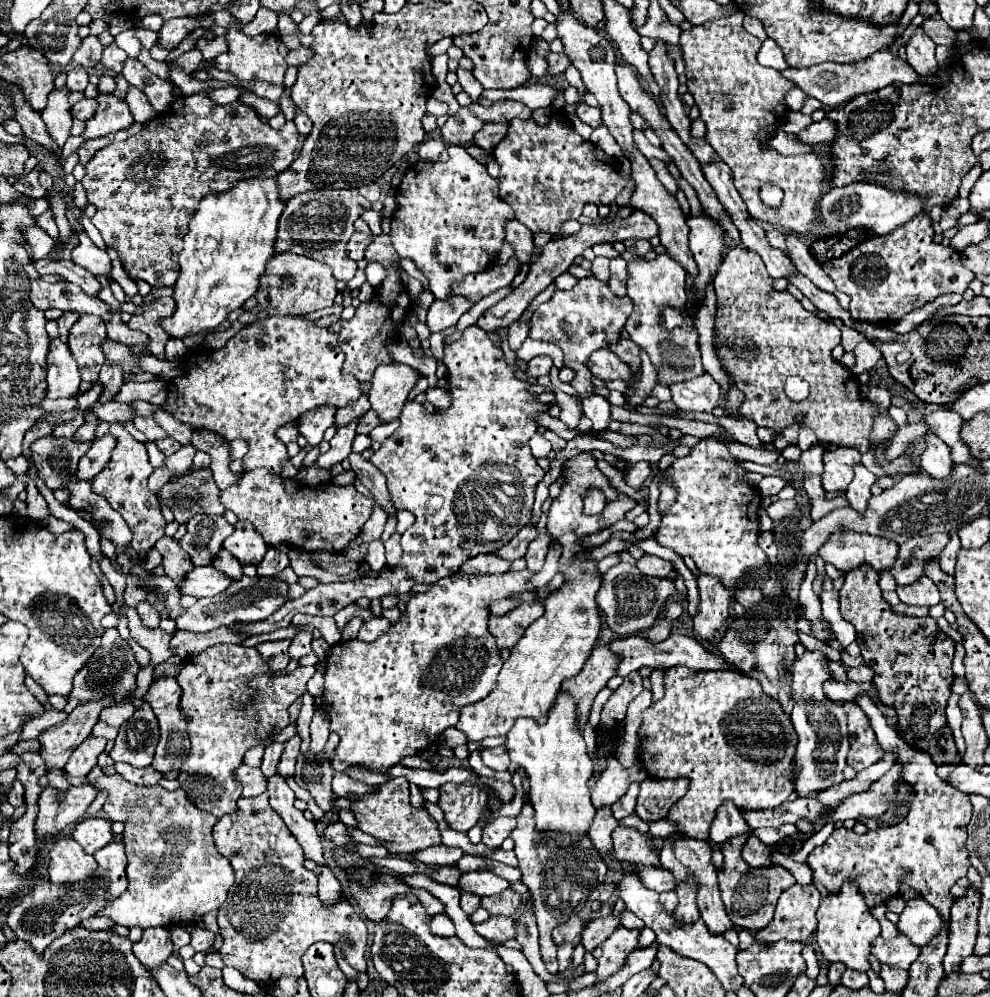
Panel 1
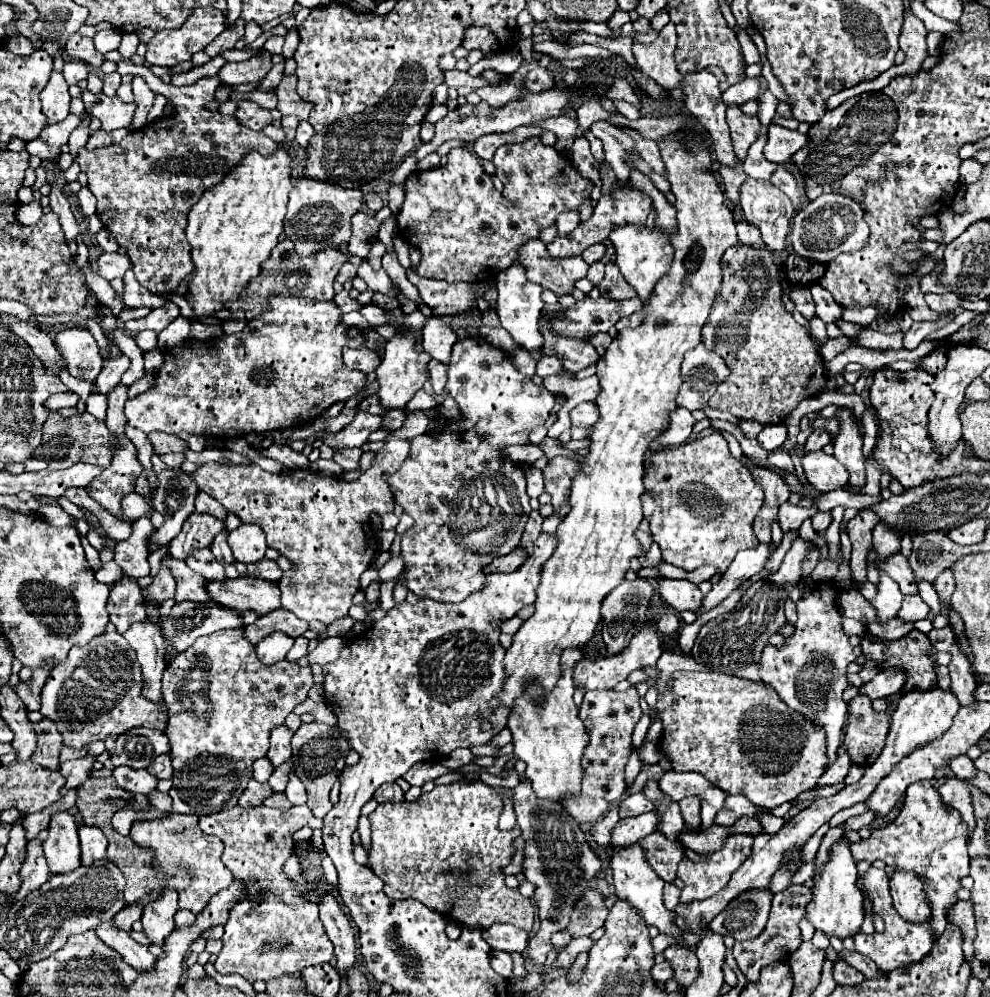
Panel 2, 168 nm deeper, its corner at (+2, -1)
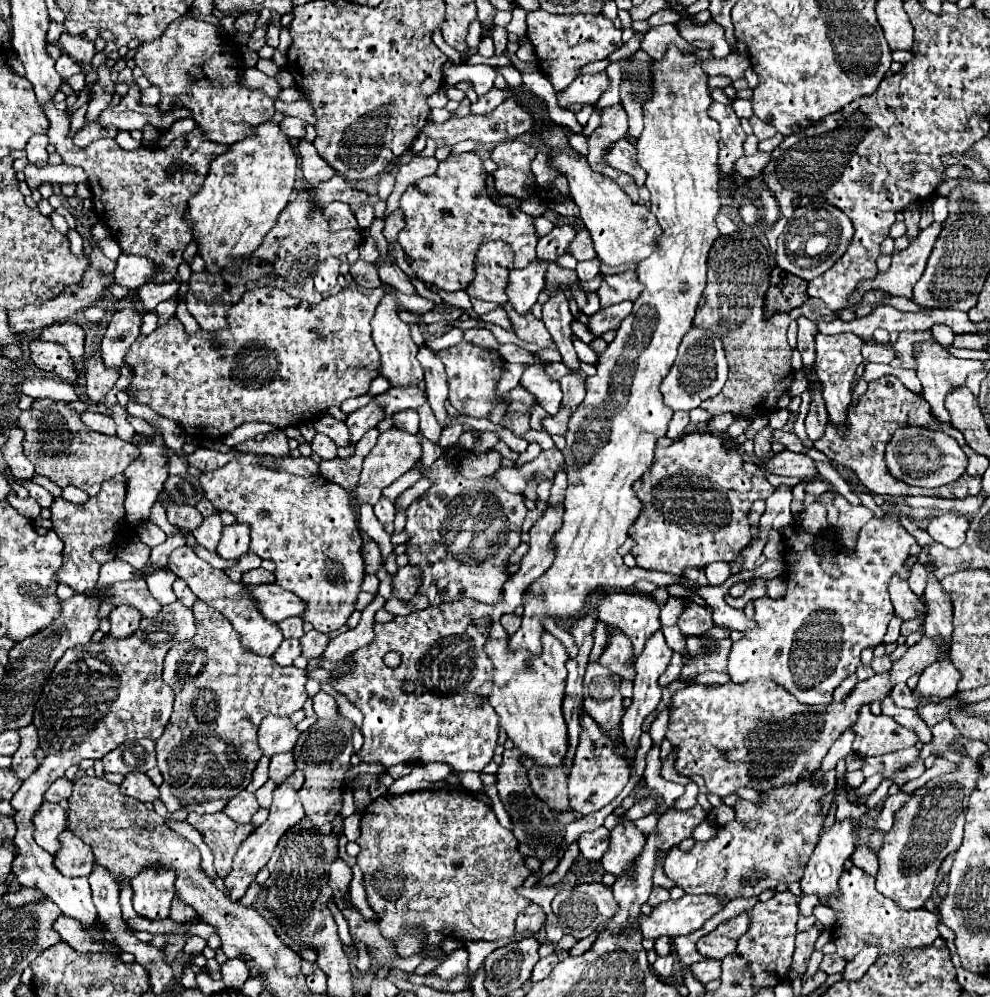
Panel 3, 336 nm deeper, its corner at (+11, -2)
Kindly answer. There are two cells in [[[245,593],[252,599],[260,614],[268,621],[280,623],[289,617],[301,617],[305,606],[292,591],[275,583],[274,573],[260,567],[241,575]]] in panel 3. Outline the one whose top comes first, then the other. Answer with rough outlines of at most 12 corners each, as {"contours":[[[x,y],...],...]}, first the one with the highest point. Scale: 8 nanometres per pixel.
{"contours":[[[260,567],[241,575],[245,585],[275,583],[274,573]],[[276,583],[245,585],[260,614],[274,623],[301,617],[304,603]]]}

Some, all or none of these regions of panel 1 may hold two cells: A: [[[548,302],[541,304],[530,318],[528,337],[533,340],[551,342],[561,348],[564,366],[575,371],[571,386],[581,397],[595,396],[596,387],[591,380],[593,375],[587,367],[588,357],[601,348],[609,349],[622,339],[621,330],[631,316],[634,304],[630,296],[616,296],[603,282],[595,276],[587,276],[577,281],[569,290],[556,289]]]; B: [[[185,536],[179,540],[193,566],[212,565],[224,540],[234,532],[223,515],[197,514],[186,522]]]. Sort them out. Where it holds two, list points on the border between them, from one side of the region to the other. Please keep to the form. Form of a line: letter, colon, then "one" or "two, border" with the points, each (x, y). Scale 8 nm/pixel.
A: one
B: one

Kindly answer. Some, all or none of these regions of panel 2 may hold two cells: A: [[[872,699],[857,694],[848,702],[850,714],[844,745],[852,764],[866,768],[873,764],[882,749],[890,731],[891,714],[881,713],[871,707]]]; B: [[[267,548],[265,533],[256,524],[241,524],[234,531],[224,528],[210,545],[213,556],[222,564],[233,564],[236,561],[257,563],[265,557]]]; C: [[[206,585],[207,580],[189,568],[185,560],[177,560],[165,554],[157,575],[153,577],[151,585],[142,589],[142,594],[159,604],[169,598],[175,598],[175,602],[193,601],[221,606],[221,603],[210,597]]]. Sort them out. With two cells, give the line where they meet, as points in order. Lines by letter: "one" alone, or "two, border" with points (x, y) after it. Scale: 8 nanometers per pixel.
A: one
B: two, border (230, 531), (227, 535), (227, 544), (234, 561)
C: two, border (162, 564), (168, 568), (175, 583), (174, 597)

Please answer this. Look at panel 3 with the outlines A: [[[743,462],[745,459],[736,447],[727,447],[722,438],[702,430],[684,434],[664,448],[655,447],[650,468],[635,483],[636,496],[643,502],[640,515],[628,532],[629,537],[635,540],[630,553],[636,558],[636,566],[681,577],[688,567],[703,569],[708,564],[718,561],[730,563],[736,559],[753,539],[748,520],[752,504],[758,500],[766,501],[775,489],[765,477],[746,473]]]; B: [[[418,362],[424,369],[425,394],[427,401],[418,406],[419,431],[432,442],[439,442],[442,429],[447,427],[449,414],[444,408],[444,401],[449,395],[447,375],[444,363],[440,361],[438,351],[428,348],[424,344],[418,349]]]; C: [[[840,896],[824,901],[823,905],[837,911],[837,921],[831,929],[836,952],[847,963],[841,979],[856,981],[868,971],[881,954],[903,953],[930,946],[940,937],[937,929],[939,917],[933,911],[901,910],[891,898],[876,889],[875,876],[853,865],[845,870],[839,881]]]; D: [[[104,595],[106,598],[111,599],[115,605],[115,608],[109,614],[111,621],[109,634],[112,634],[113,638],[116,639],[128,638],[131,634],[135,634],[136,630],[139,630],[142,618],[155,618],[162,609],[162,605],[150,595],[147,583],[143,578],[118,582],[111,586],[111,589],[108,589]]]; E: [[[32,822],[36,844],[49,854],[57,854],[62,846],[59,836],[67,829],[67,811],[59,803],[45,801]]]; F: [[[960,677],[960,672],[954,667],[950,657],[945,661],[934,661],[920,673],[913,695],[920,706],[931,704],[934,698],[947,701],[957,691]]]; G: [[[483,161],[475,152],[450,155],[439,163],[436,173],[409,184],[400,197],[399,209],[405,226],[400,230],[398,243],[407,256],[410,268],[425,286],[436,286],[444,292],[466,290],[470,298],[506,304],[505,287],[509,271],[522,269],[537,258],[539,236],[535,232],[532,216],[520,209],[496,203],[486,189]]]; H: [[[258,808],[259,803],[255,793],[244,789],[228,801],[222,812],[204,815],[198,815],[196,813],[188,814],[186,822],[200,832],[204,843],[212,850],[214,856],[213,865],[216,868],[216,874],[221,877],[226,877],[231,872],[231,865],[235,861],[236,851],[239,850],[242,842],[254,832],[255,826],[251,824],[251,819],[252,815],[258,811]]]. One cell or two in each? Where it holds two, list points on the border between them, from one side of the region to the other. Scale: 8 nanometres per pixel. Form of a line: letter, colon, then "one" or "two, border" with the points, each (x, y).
A: one
B: two, border (427, 400), (437, 423), (442, 428)
C: two, border (880, 954), (873, 945), (867, 945), (847, 961)
D: two, border (115, 605), (129, 604), (143, 617)
E: one
F: one
G: two, border (515, 268), (508, 246), (501, 240), (488, 241), (475, 255), (475, 275), (466, 289)
H: two, border (222, 811), (238, 823), (250, 823)

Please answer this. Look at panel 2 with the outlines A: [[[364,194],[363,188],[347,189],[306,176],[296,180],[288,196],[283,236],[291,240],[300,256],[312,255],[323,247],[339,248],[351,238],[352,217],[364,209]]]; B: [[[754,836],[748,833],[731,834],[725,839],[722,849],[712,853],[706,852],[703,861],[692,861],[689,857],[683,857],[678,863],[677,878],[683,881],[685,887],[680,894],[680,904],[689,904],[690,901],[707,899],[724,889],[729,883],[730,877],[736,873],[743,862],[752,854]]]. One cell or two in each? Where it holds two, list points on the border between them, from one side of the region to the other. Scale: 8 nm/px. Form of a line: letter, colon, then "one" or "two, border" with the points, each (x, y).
A: one
B: one

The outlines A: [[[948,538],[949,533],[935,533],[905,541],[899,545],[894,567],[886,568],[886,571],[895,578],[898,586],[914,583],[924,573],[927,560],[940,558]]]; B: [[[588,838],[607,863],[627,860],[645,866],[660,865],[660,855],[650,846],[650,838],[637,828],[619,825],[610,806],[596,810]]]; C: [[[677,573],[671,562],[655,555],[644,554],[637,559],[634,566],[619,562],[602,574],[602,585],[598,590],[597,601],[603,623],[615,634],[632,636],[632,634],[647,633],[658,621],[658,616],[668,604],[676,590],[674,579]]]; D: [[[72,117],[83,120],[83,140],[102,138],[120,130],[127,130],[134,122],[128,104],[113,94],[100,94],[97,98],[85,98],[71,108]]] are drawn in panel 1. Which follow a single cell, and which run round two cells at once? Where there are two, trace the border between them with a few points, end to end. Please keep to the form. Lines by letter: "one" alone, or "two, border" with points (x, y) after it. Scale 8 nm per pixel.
A: one
B: two, border (619, 825), (611, 833), (615, 861)
C: two, border (634, 566), (645, 575), (673, 579)
D: two, border (96, 98), (98, 106), (94, 113), (84, 121)

